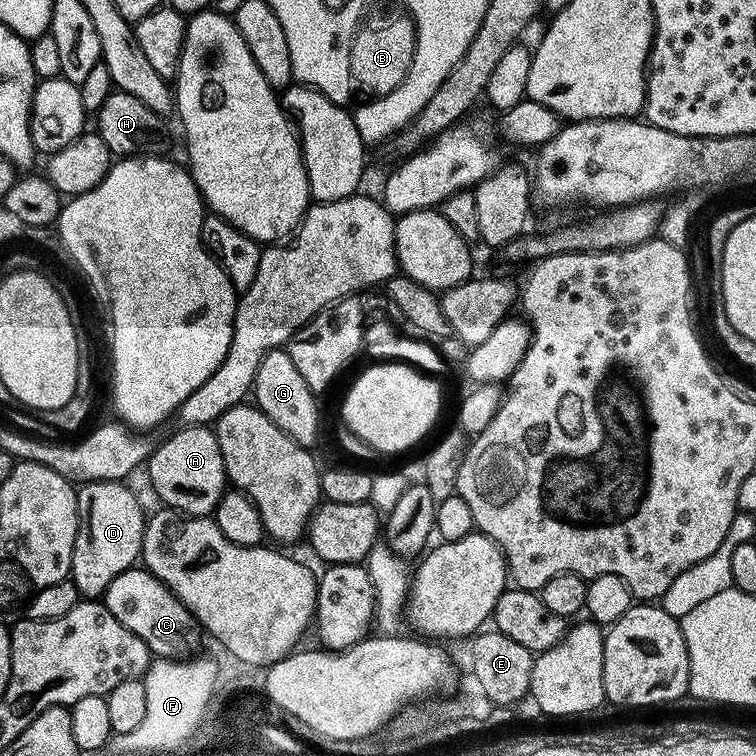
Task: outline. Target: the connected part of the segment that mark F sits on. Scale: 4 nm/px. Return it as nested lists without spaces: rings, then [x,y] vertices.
[[[160,658],[149,663],[142,679],[146,686],[146,718],[130,734],[113,735],[111,751],[172,752],[191,741],[206,714],[206,704],[214,685],[215,659],[185,662],[180,658]]]

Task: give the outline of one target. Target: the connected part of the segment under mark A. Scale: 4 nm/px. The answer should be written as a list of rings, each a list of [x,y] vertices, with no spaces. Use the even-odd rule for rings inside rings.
[[[194,425],[177,427],[173,436],[165,438],[153,447],[146,461],[148,480],[160,495],[161,505],[175,510],[185,517],[211,517],[226,491],[226,477],[222,466],[222,450],[218,450],[218,438],[211,427]]]

